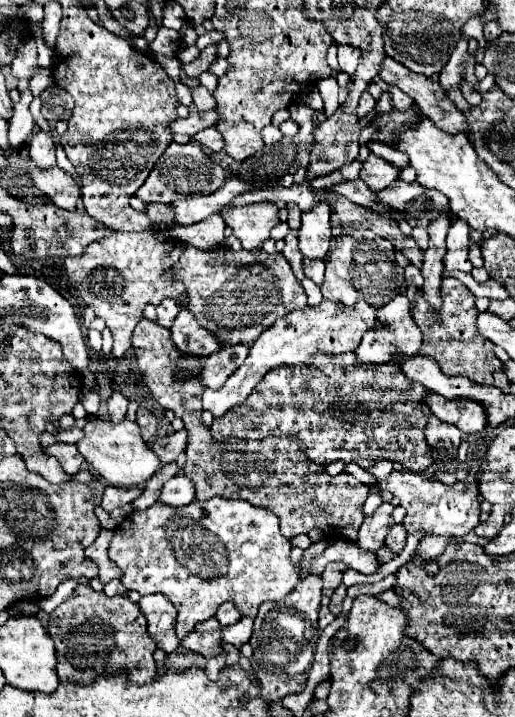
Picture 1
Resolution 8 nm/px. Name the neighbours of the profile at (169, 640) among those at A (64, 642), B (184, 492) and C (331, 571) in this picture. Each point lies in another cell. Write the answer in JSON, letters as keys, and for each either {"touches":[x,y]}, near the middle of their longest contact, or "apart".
{"A":{"touches":[146,625]},"B":"apart","C":"apart"}

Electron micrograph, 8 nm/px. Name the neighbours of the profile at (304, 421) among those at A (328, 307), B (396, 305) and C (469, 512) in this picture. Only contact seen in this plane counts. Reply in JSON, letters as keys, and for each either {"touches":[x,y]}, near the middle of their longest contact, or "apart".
{"A":{"touches":[262,378]},"B":{"touches":[376,363]},"C":{"touches":[412,470]}}

